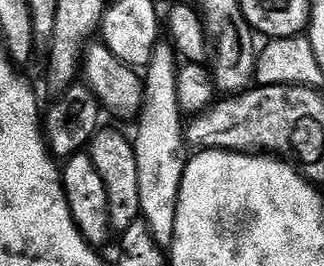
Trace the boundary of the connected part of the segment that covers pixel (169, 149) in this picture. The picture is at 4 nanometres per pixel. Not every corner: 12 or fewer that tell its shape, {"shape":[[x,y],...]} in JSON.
{"shape":[[158,43],[134,136],[142,220],[171,246],[186,164],[178,54]]}

